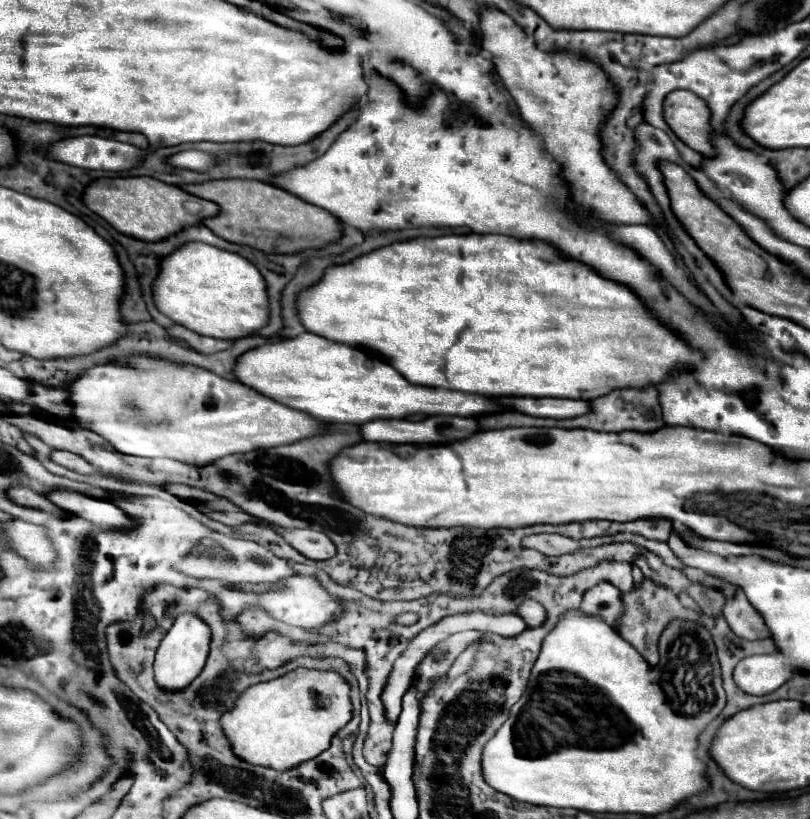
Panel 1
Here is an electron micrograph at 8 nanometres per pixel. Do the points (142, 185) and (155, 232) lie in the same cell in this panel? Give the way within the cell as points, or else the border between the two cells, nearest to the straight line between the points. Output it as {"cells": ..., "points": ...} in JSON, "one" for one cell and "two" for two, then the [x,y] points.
{"cells":"one","points":[[157,230]]}

